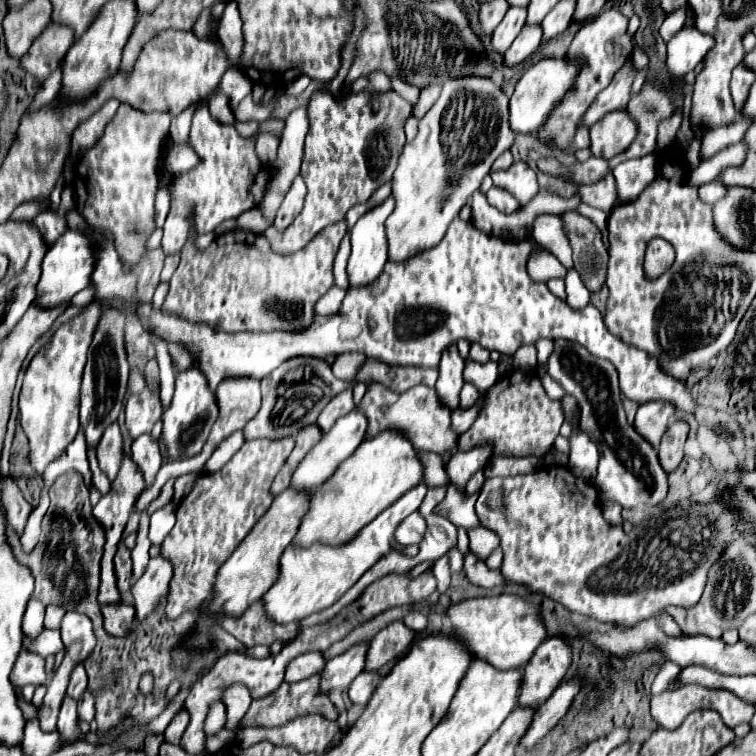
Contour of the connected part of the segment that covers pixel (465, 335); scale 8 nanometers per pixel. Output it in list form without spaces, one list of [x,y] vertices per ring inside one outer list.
[[[456,217],[436,247],[402,263],[388,261],[376,281],[348,289],[340,311],[330,317],[316,315],[310,329],[300,333],[222,333],[204,323],[190,323],[174,313],[154,309],[152,303],[142,303],[136,297],[136,275],[122,269],[114,245],[94,231],[88,231],[88,235],[98,241],[100,251],[92,275],[96,297],[134,303],[136,315],[148,331],[166,343],[180,343],[186,347],[192,355],[192,363],[204,369],[212,393],[216,393],[218,383],[224,379],[264,379],[292,357],[324,357],[326,353],[340,355],[358,351],[390,365],[438,367],[442,351],[458,339],[480,343],[484,349],[502,355],[514,355],[518,347],[534,345],[538,339],[566,339],[584,345],[594,357],[612,361],[620,377],[620,391],[628,399],[636,403],[662,399],[686,413],[696,411],[696,403],[686,385],[666,375],[656,357],[610,335],[598,309],[588,305],[582,311],[574,311],[566,301],[554,297],[546,283],[538,283],[528,275],[528,257],[538,247],[532,237],[492,237]]]

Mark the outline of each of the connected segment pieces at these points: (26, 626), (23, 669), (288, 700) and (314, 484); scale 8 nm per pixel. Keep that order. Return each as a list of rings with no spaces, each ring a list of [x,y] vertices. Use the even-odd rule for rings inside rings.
[[[32,603],[32,605],[28,605],[26,607],[26,613],[24,613],[24,621],[22,621],[22,631],[24,631],[24,635],[28,635],[28,637],[38,637],[40,633],[42,633],[42,629],[44,629],[44,605],[36,605],[36,603]]]
[[[26,649],[20,651],[12,669],[12,685],[18,689],[24,685],[46,685],[46,671],[42,675],[42,657],[38,653]]]
[[[320,673],[300,681],[300,683],[282,683],[274,693],[254,699],[248,713],[244,715],[244,721],[240,721],[240,727],[250,727],[250,725],[260,725],[260,727],[280,727],[286,725],[288,721],[300,717],[300,715],[312,715],[318,713],[322,717],[328,717],[330,721],[338,719],[338,711],[334,703],[330,701],[328,693],[320,689]]]
[[[352,409],[352,413],[340,417],[340,421],[336,421],[336,425],[322,435],[320,443],[304,457],[304,461],[298,465],[294,477],[292,477],[292,483],[290,487],[292,489],[318,489],[334,471],[336,467],[348,459],[356,447],[364,441],[366,437],[366,427],[368,427],[368,419],[364,417],[364,413],[360,413],[358,409]]]

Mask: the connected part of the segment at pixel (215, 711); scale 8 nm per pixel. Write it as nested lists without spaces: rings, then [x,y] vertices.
[[[214,701],[210,705],[210,711],[208,711],[208,717],[204,721],[204,733],[206,735],[214,735],[218,733],[226,723],[226,709],[224,709],[224,703],[222,701]]]

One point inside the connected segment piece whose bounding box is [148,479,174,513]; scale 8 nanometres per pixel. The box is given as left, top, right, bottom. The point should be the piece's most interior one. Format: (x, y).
(165, 497)

